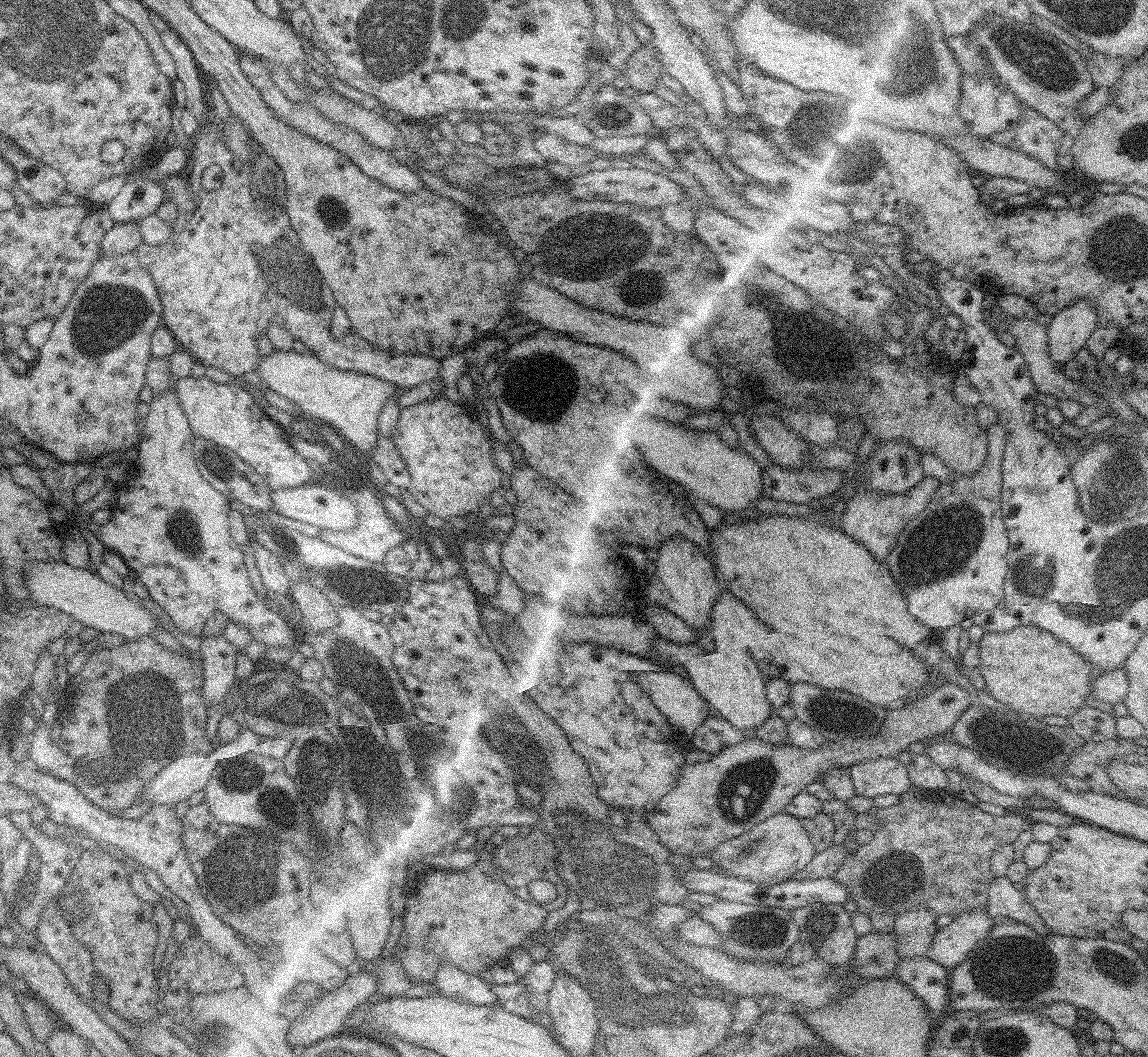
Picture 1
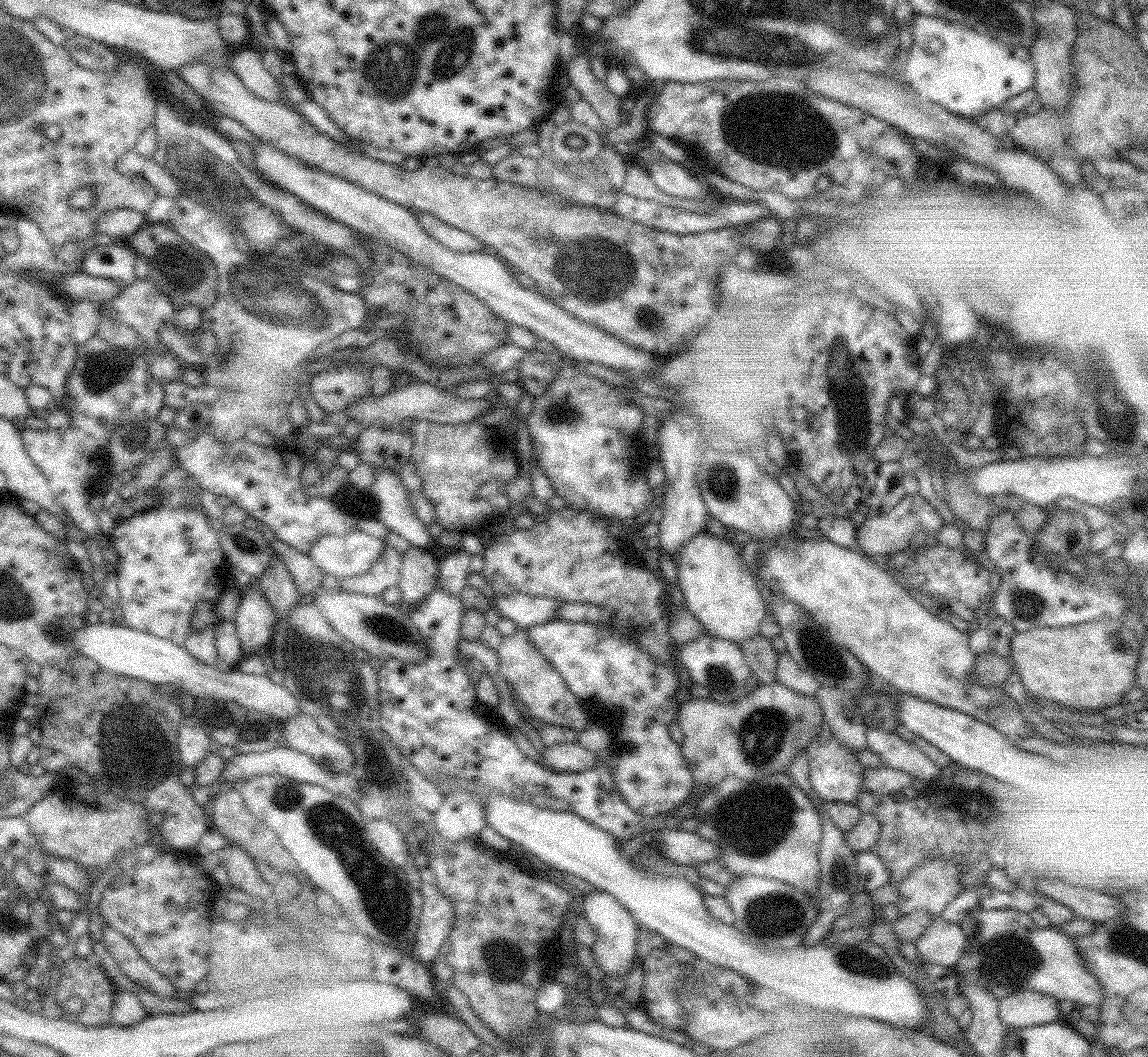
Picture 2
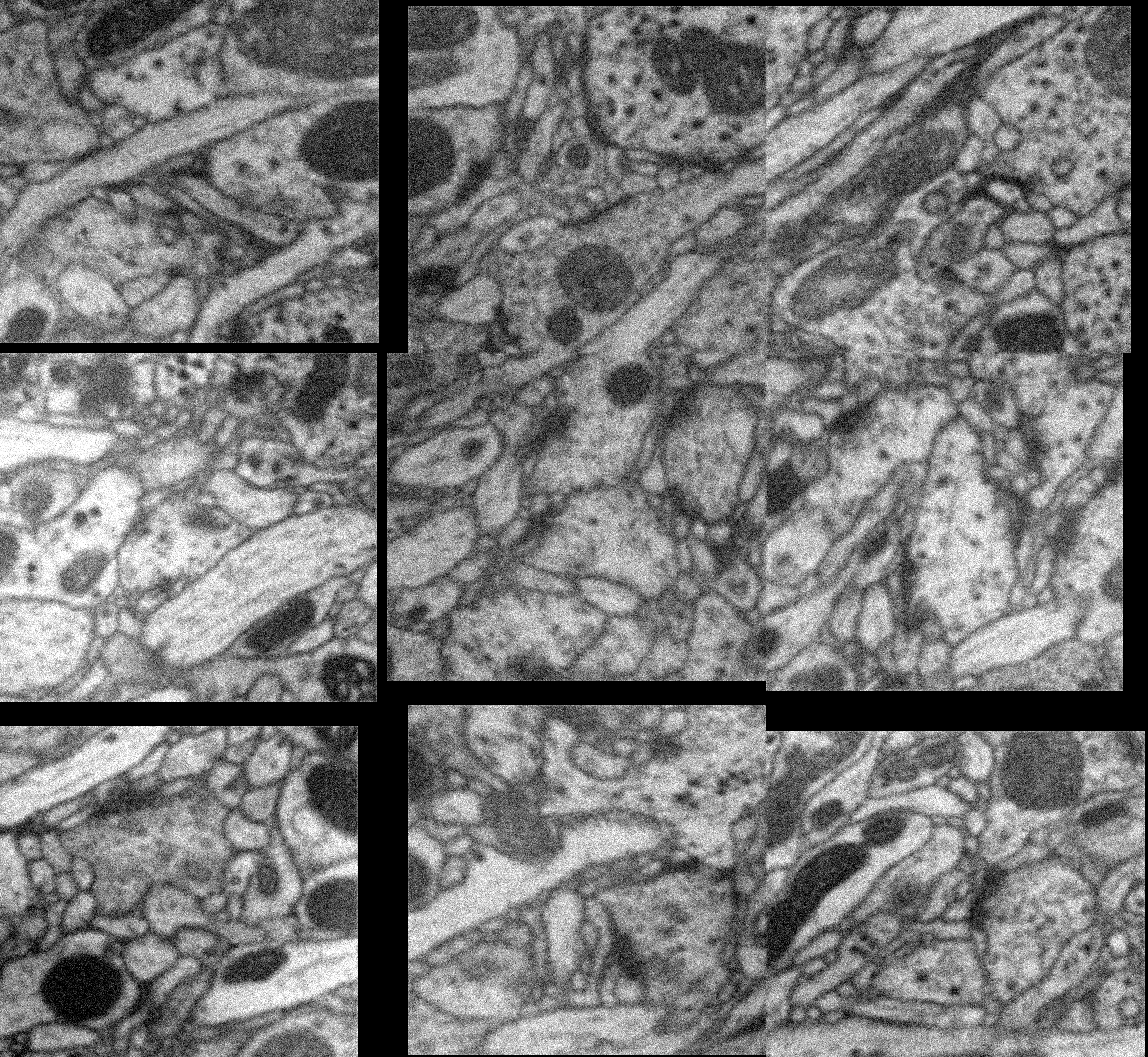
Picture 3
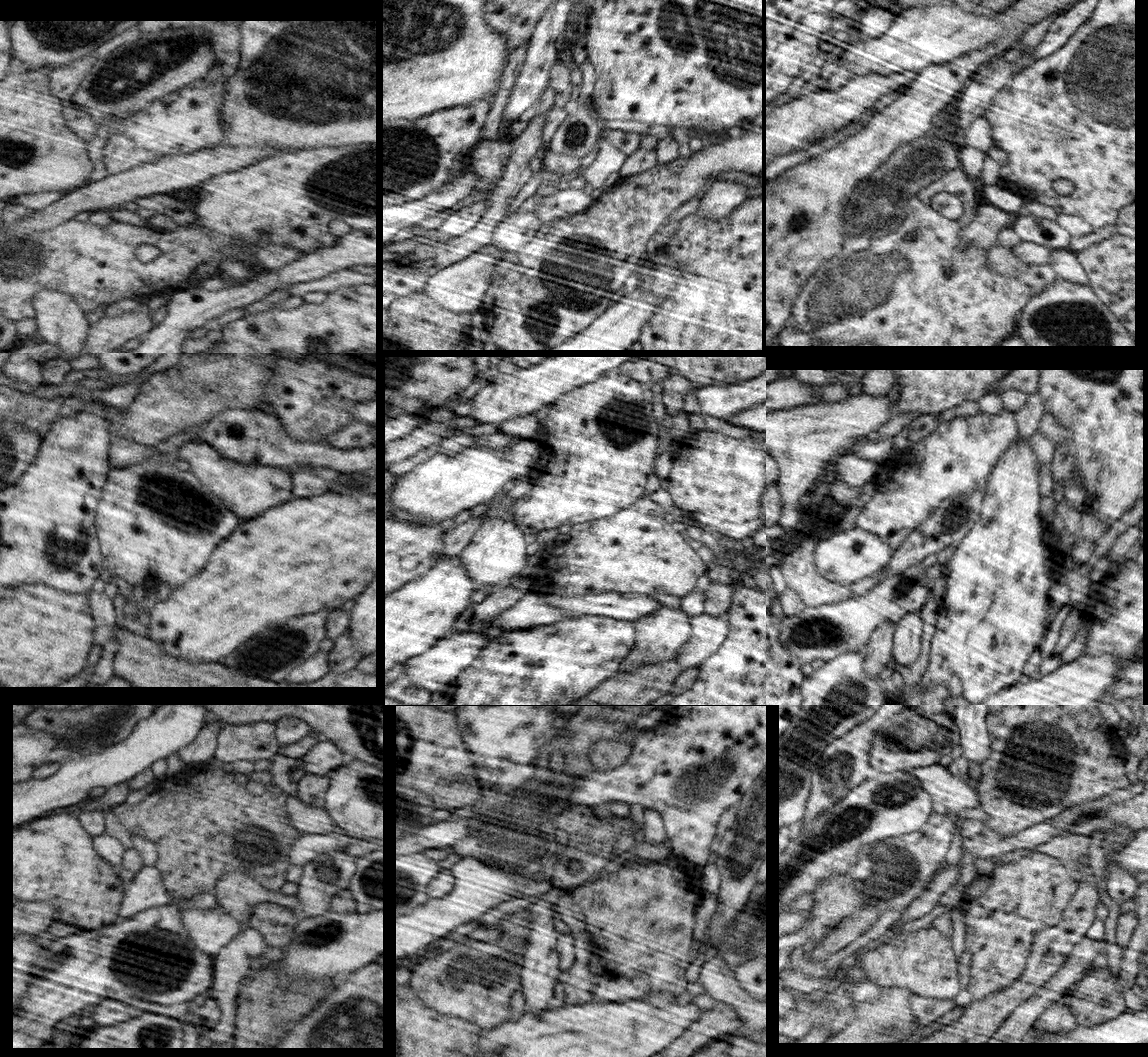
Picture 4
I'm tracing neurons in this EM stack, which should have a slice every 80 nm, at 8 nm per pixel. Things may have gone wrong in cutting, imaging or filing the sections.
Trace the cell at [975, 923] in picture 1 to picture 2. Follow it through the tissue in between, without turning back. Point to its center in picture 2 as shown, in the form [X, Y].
[941, 943]

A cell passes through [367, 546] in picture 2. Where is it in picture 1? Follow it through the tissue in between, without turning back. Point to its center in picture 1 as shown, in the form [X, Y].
[324, 509]

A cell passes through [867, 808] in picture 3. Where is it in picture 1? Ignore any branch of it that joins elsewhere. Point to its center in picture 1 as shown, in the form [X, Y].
[180, 779]

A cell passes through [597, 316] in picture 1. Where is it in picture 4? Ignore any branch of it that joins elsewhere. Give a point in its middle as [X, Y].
[509, 397]

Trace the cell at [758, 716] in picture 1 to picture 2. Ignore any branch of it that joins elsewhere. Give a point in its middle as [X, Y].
[718, 588]

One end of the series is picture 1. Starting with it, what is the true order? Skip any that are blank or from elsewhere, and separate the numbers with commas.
1, 4, 3, 2

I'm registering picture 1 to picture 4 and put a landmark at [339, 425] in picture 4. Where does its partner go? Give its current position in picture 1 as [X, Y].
[817, 443]

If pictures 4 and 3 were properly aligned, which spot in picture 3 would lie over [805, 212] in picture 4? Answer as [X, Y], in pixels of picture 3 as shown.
[783, 227]

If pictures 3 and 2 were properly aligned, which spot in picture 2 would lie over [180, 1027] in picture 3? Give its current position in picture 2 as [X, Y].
[920, 1014]

